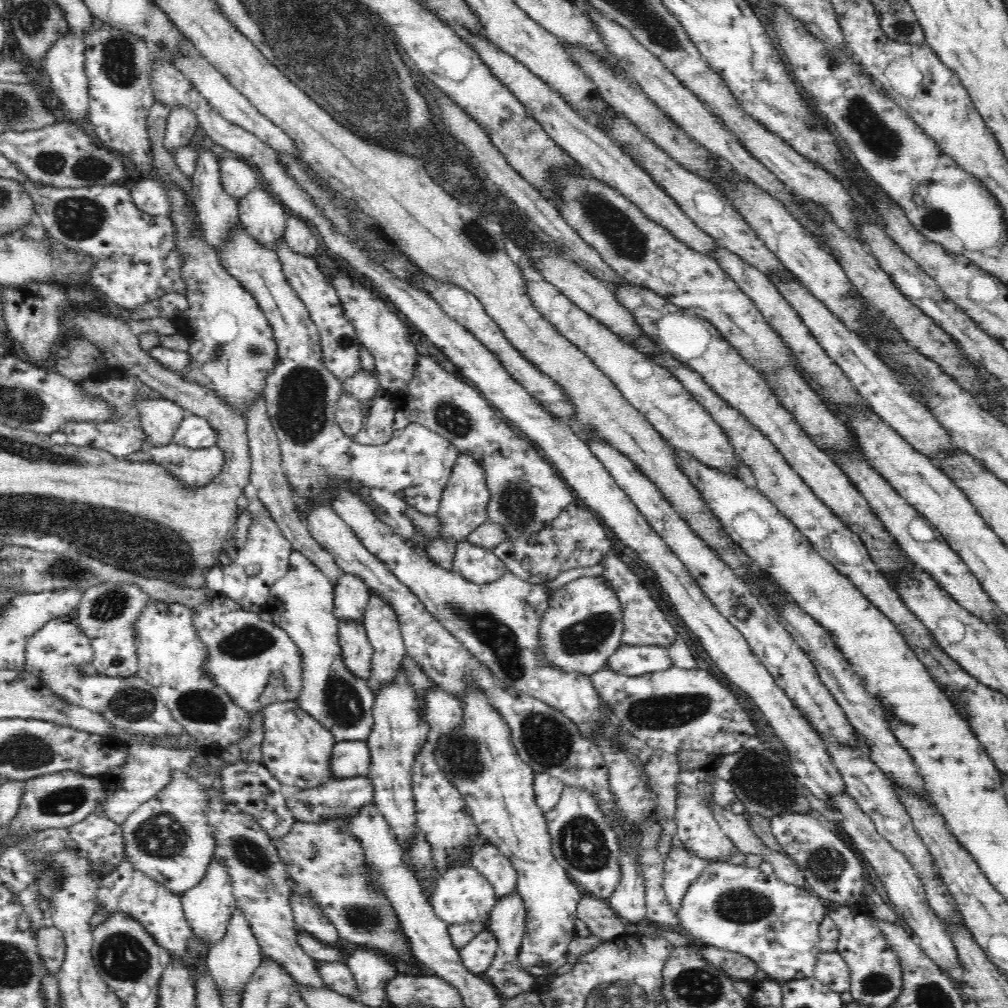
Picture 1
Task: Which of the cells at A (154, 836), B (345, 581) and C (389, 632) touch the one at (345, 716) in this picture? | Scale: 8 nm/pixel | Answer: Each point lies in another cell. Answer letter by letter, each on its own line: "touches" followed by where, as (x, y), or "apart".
A: apart
B: touches (333, 604)
C: touches (369, 686)

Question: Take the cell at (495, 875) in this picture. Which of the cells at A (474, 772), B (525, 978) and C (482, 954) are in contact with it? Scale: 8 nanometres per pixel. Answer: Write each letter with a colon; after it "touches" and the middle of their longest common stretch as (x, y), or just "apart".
A: touches (508, 858)
B: touches (508, 893)
C: apart

